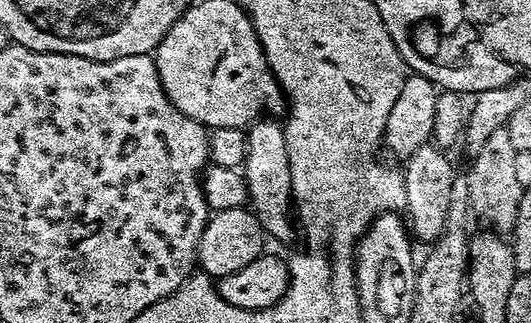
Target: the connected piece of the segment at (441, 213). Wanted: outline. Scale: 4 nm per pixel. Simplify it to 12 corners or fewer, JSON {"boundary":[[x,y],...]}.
{"boundary":[[426,143],[401,171],[405,219],[416,240],[445,233],[457,172]]}

